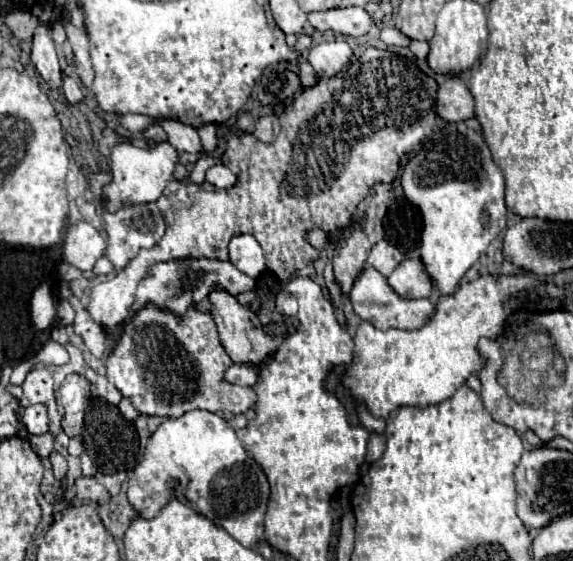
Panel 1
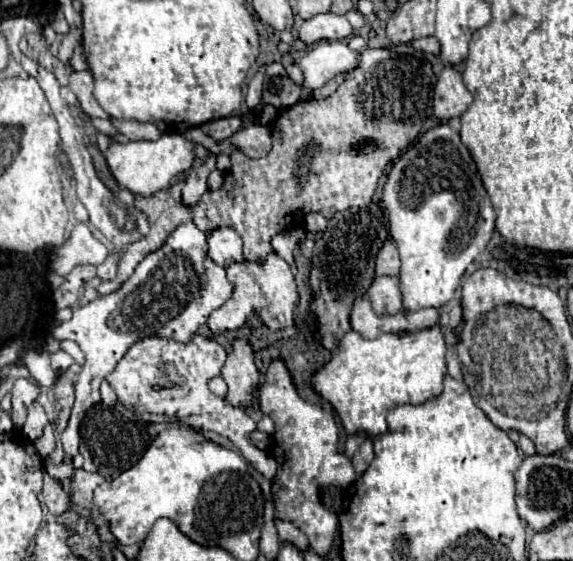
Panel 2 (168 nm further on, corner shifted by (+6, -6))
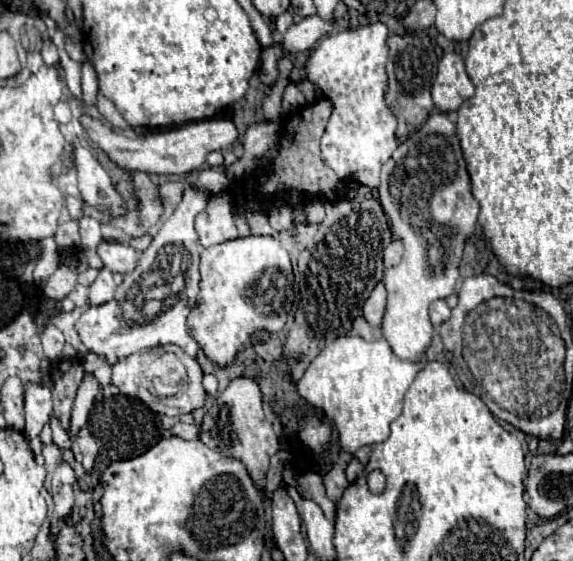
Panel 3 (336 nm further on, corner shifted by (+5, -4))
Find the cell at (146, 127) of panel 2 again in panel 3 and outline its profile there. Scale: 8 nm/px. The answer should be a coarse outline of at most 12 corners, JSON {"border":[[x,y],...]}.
{"border":[[98,93],[100,115],[118,129],[134,129],[122,119],[114,103]]}

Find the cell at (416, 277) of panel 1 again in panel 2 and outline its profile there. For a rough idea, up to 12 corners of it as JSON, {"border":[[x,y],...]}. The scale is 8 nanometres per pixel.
{"border":[[375,277],[369,297],[377,315],[403,307],[399,277]]}

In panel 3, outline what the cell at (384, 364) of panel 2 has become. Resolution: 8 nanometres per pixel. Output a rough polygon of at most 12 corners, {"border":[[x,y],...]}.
{"border":[[346,335],[296,389],[356,453],[386,441],[424,361]]}

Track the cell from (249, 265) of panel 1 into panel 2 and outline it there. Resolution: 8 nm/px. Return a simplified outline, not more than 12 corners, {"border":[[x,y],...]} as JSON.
{"border":[[231,227],[207,235],[209,257],[221,267],[245,259]]}

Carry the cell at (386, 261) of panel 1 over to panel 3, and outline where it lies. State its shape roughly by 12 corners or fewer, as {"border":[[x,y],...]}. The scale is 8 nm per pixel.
{"border":[[392,241],[384,249],[384,265],[398,265],[402,241]]}

